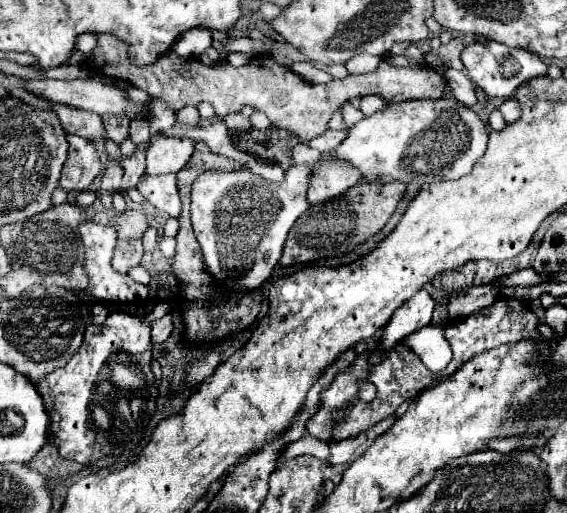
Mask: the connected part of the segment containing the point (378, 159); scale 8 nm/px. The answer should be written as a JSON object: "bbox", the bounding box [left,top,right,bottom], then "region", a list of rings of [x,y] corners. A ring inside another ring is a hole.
{"bbox":[325,99,487,189],"region":[[[419,99],[387,103],[381,111],[355,123],[347,139],[325,157],[351,163],[369,183],[393,181],[417,189],[423,183],[459,179],[471,171],[487,149],[487,125],[465,105],[453,99]]]}

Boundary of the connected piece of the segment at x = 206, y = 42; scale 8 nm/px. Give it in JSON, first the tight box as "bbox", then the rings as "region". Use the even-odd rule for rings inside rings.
{"bbox":[173,29,213,59],"region":[[[191,29],[173,43],[173,51],[175,51],[175,55],[179,55],[183,59],[191,59],[191,57],[197,57],[199,53],[203,53],[211,45],[211,41],[213,39],[207,29]]]}

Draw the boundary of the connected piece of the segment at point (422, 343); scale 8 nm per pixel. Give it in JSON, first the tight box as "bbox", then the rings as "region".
{"bbox":[405,325,451,371],"region":[[[427,325],[405,339],[405,345],[411,347],[431,371],[445,369],[451,361],[451,349],[443,329],[443,325]]]}

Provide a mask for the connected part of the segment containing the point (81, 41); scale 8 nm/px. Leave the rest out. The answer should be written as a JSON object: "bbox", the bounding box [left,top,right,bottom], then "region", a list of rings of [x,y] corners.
{"bbox":[77,35,97,55],"region":[[[79,35],[79,39],[77,39],[77,49],[79,49],[83,55],[93,53],[95,45],[97,45],[95,35]]]}

